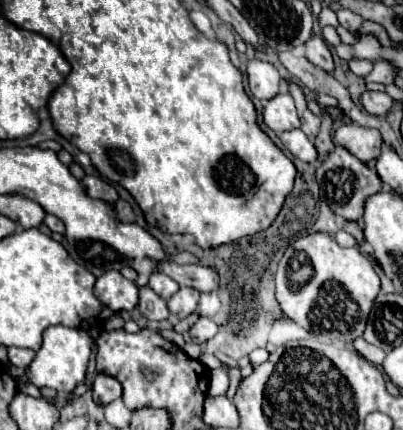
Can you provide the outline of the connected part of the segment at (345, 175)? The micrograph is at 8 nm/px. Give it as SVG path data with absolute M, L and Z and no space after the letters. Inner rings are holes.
M336 145L330 151L328 159L322 161L322 165L316 169L316 181L320 185L320 197L330 205L330 209L336 215L350 221L360 221L364 199L372 193L378 193L382 185L378 173L374 173L366 163L362 163L358 157L354 157L350 151L346 151L340 145Z

